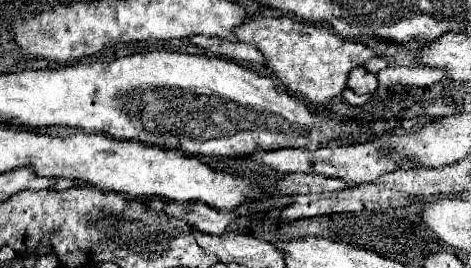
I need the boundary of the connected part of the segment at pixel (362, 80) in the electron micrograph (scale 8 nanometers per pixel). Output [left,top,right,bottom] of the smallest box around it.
[348,68,378,94]

